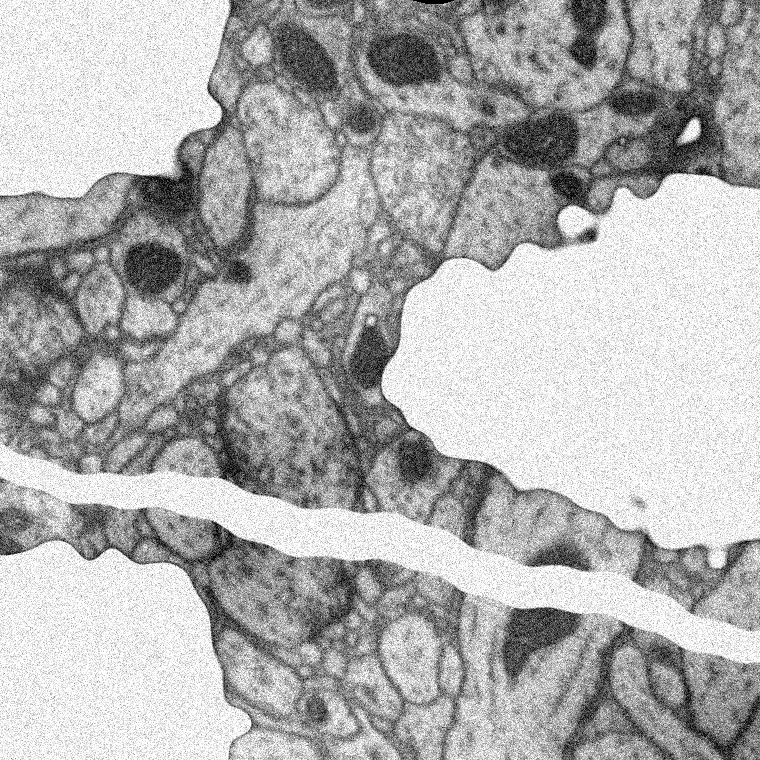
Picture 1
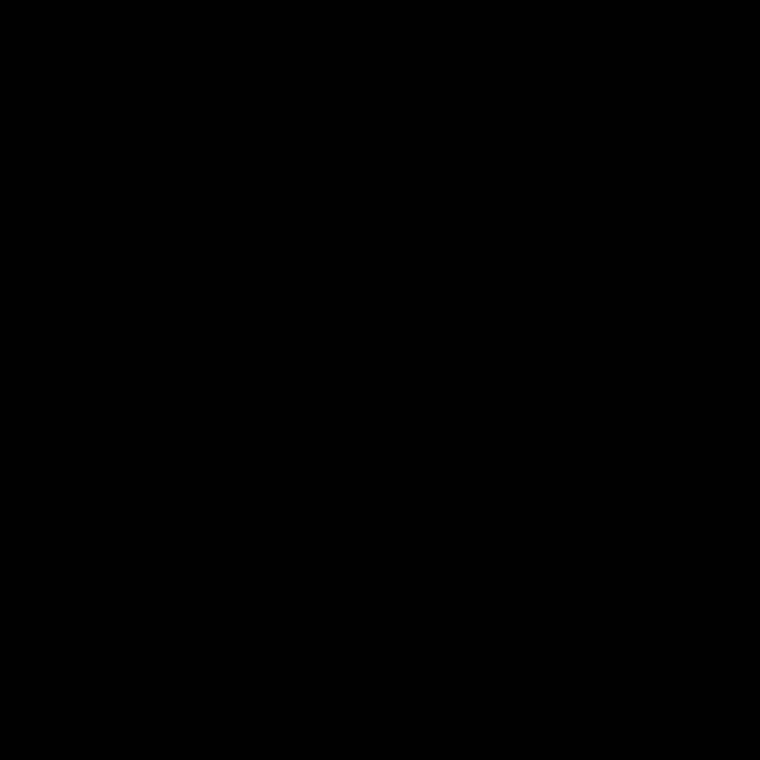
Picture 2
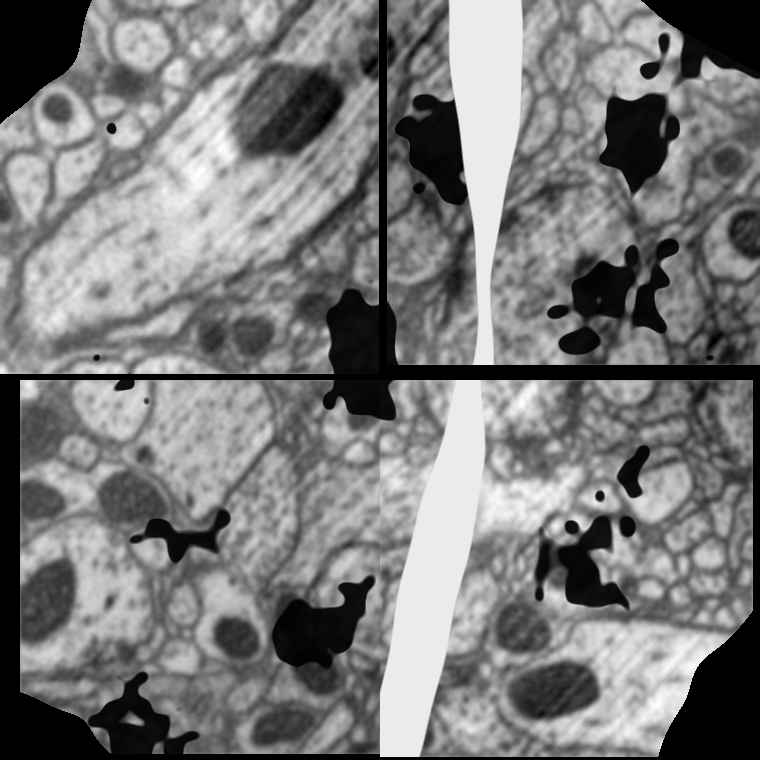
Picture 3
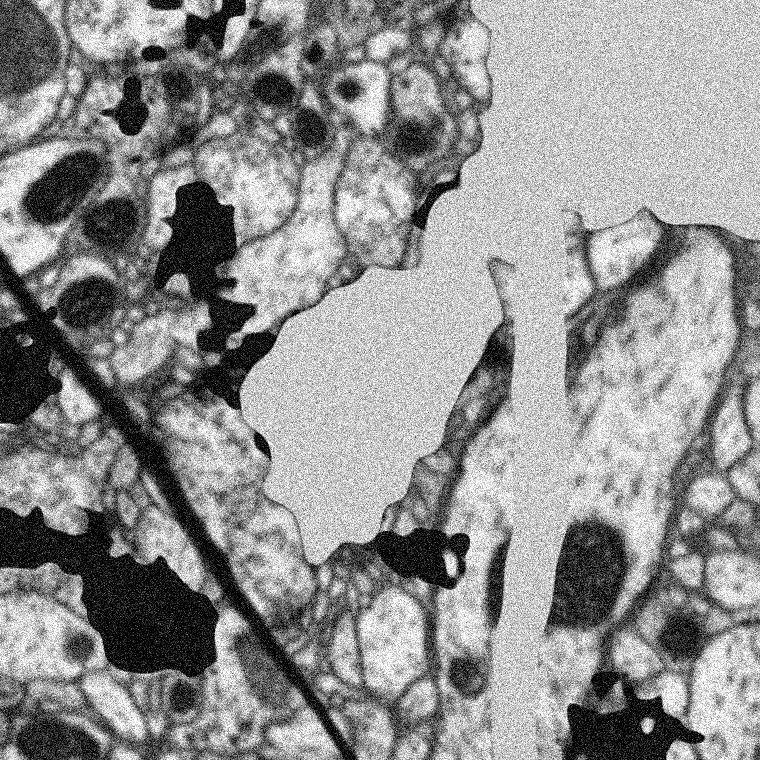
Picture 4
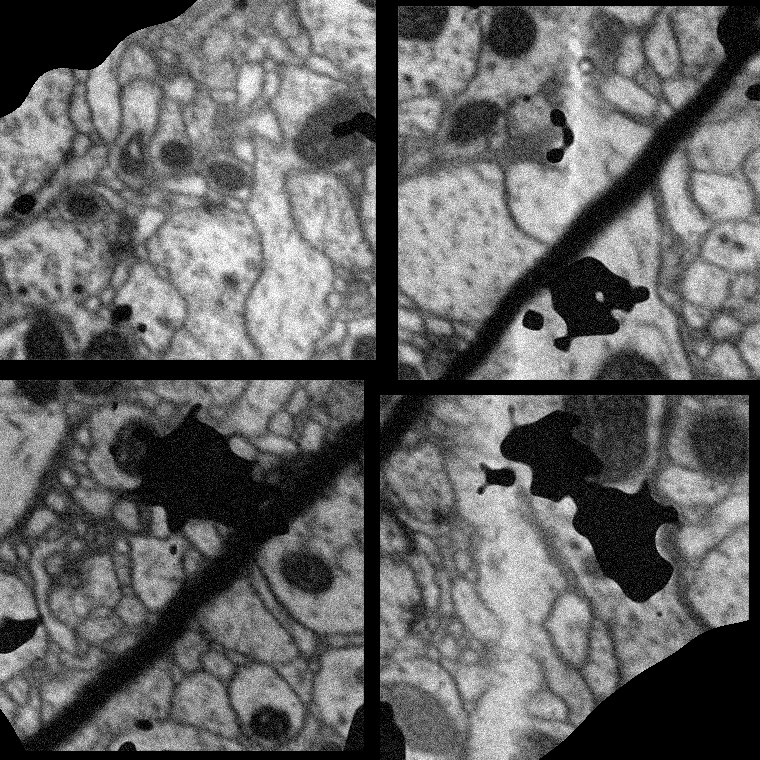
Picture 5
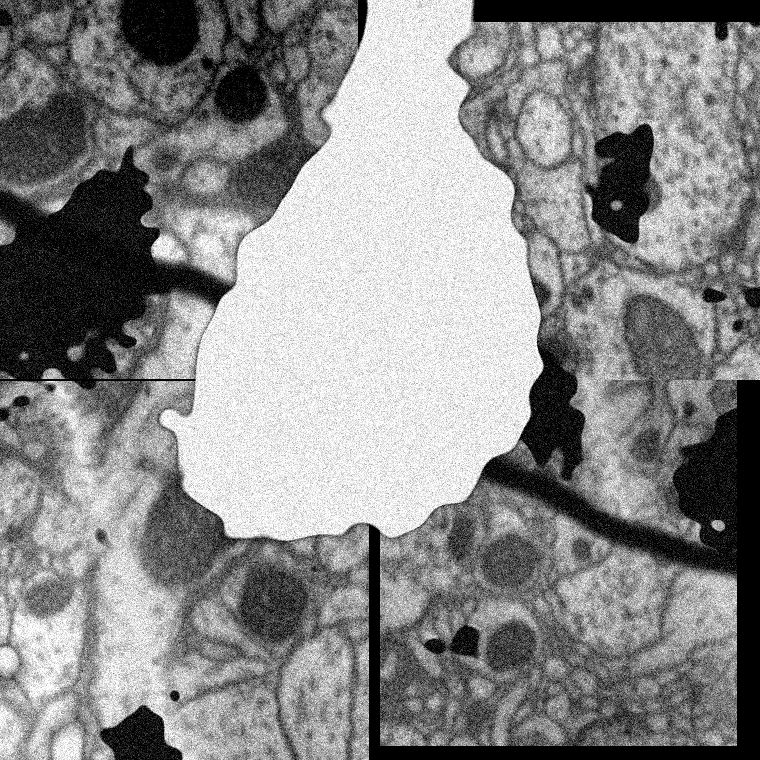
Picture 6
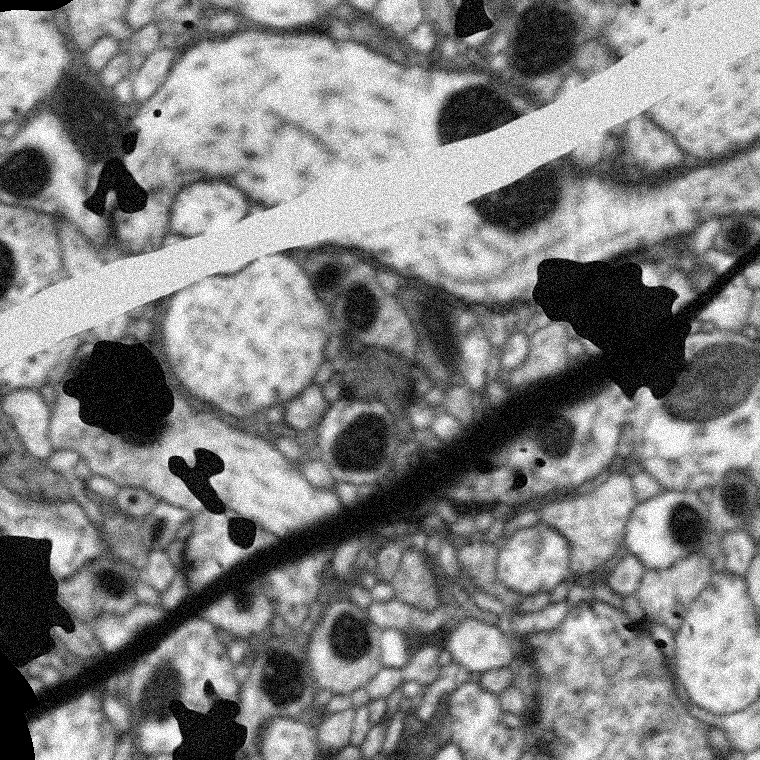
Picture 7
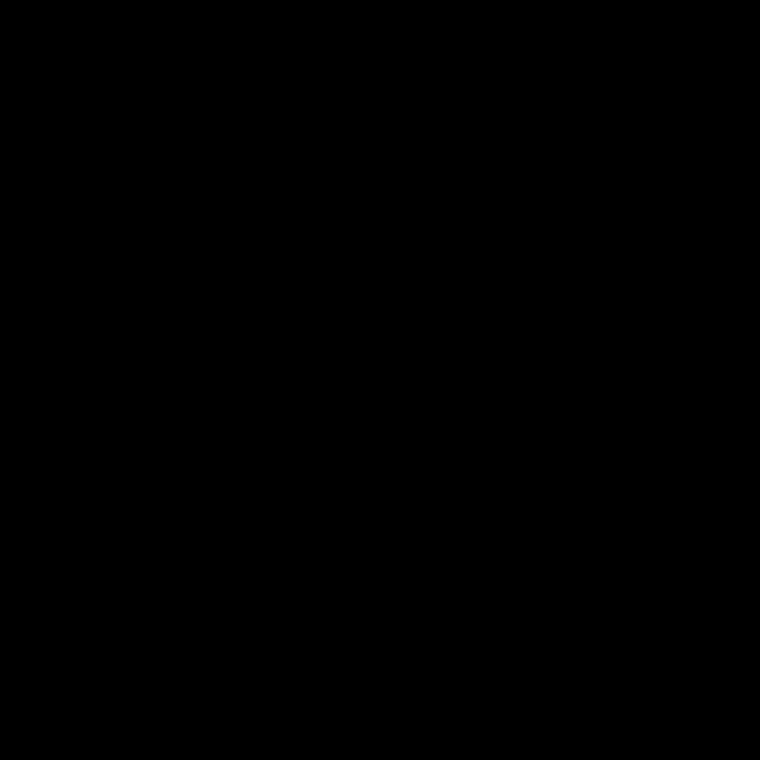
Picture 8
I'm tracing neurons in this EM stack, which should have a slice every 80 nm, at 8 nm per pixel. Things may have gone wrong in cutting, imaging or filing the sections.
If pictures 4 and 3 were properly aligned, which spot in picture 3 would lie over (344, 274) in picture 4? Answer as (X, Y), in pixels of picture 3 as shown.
(312, 474)

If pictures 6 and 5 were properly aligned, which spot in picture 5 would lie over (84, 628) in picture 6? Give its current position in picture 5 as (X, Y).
(548, 540)

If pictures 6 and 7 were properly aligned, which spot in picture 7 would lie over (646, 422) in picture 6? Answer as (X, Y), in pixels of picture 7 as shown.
(101, 585)

